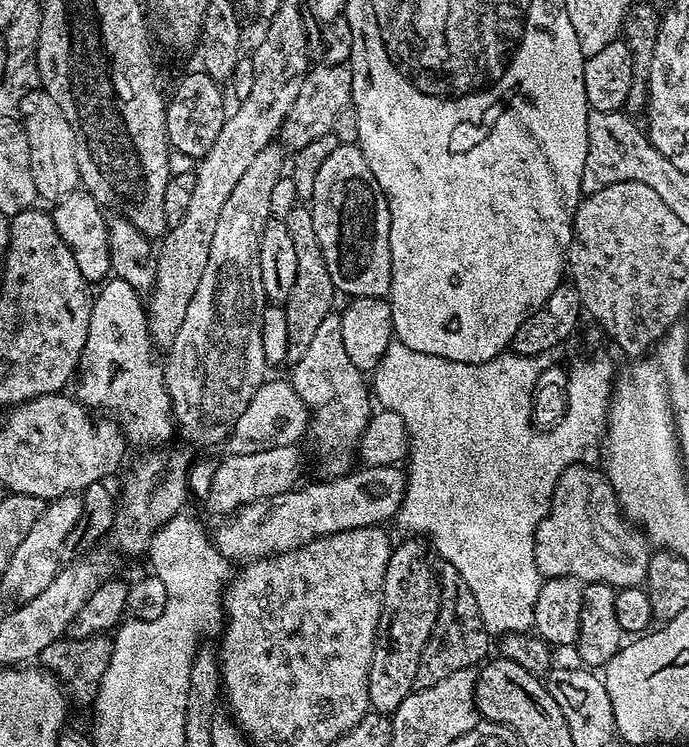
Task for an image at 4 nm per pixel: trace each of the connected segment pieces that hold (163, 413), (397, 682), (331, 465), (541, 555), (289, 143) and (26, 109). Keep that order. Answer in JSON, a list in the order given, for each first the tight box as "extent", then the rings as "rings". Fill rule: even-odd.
[{"extent":[75,278,174,445],"rings":[[[115,278],[103,281],[98,291],[92,301],[90,330],[86,330],[86,346],[80,355],[75,399],[89,410],[96,410],[96,407],[105,408],[108,411],[105,413],[120,425],[120,431],[124,433],[124,439],[129,445],[164,444],[171,438],[172,432],[174,436],[174,417],[170,394],[162,379],[162,364],[161,361],[160,364],[156,361],[158,352],[150,338],[145,301],[141,293],[134,290],[134,286]]]},{"extent":[368,536,440,715],"rings":[[[416,536],[402,544],[397,543],[387,564],[386,582],[383,584],[383,610],[379,618],[379,630],[376,633],[375,652],[372,655],[370,678],[368,679],[368,701],[373,711],[391,715],[415,689],[418,664],[422,650],[437,624],[440,613],[440,580],[428,562],[430,550],[427,543]]]},{"extent":[290,315,374,477],"rings":[[[339,315],[322,318],[310,346],[306,346],[306,354],[291,367],[290,382],[311,416],[307,435],[310,440],[312,436],[316,460],[324,464],[329,477],[345,475],[353,467],[352,459],[357,459],[360,439],[374,413],[374,400],[365,373],[360,372],[346,354]]]},{"extent":[534,464,650,589],"rings":[[[571,464],[558,478],[556,489],[548,505],[548,513],[536,531],[534,538],[534,562],[541,577],[569,576],[586,584],[609,584],[614,589],[638,588],[648,576],[650,545],[643,532],[634,531],[616,500],[607,476],[599,467]]]},{"extent":[279,62,352,150],"rings":[[[320,62],[309,67],[302,82],[302,90],[298,90],[298,98],[294,98],[294,106],[290,106],[290,114],[286,114],[280,127],[279,143],[285,149],[295,150],[314,142],[314,138],[322,138],[327,132],[332,131],[338,114],[349,108],[351,102],[352,69],[348,64]]]},{"extent":[20,90,81,202],"rings":[[[43,90],[26,94],[22,98],[20,116],[30,142],[30,174],[34,174],[34,186],[41,201],[55,202],[66,198],[81,187],[76,153],[76,135],[58,102]]]}]

